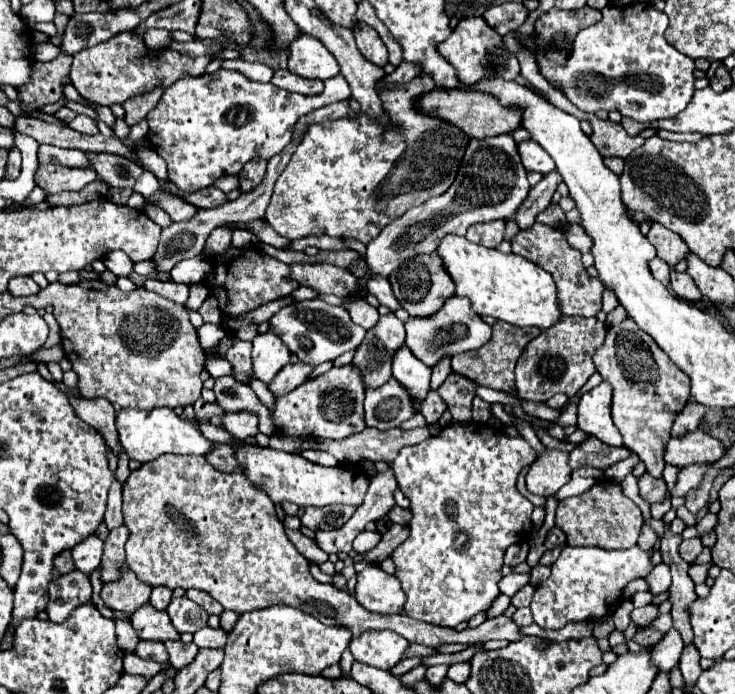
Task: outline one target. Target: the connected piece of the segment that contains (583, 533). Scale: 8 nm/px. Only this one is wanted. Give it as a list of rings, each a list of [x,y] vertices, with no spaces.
[[[602,480],[588,492],[560,500],[556,510],[556,526],[568,536],[568,544],[574,546],[598,546],[606,550],[632,548],[638,542],[642,528],[640,508],[622,494],[620,484]]]

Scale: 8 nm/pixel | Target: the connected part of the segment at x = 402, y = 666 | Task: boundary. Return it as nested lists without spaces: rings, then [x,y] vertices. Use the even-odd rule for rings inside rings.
[[[412,657],[403,659],[398,664],[396,664],[396,666],[394,666],[394,668],[392,668],[390,671],[395,676],[401,677],[413,668],[419,666],[421,664],[422,659],[423,657]]]

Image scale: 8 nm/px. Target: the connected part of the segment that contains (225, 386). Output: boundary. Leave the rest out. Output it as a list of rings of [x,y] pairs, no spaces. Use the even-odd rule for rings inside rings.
[[[220,376],[216,378],[216,402],[226,410],[226,412],[254,412],[260,418],[260,432],[272,436],[274,434],[274,424],[270,420],[268,408],[258,400],[254,390],[236,380],[234,376]]]

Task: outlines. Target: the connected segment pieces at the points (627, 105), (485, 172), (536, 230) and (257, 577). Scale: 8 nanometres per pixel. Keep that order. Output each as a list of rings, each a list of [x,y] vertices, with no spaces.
[[[634,2],[624,8],[606,6],[604,18],[584,30],[580,30],[572,42],[570,54],[564,58],[564,62],[554,62],[546,56],[546,48],[540,46],[538,34],[532,32],[530,36],[520,34],[518,30],[512,30],[504,36],[504,48],[510,54],[518,54],[522,50],[530,50],[536,56],[540,74],[554,86],[562,90],[562,94],[582,112],[614,112],[618,110],[624,118],[632,118],[636,122],[658,122],[674,118],[682,108],[686,108],[694,96],[694,60],[676,48],[672,48],[664,40],[664,30],[668,26],[668,16],[660,10],[656,10],[650,2]]]
[[[492,136],[484,140],[470,138],[468,148],[462,158],[460,172],[454,184],[438,198],[426,200],[422,206],[410,208],[402,218],[388,224],[378,238],[374,238],[366,248],[366,276],[358,278],[362,286],[360,292],[344,296],[342,308],[350,308],[354,300],[360,300],[368,292],[368,280],[374,276],[388,278],[394,270],[398,270],[406,260],[412,260],[420,254],[430,254],[438,246],[438,240],[446,234],[464,236],[468,226],[490,222],[490,220],[508,220],[516,214],[520,204],[526,200],[530,192],[530,184],[526,178],[526,170],[522,168],[518,146],[512,136]]]
[[[540,222],[534,224],[530,230],[520,230],[512,238],[512,252],[528,258],[530,262],[542,266],[546,272],[552,274],[554,284],[558,288],[558,308],[566,316],[596,316],[602,308],[602,294],[604,284],[598,278],[588,276],[586,268],[582,266],[580,252],[574,250],[560,228],[550,228]]]
[[[166,454],[130,472],[128,480],[124,482],[124,524],[130,530],[130,536],[126,542],[126,564],[138,576],[140,582],[146,582],[150,586],[166,586],[170,590],[178,586],[184,590],[188,588],[204,590],[214,600],[218,600],[224,606],[224,610],[234,610],[238,614],[244,614],[250,610],[282,604],[282,606],[292,606],[296,610],[312,614],[326,626],[348,628],[352,636],[360,636],[368,630],[390,628],[398,632],[400,636],[404,636],[408,642],[424,644],[430,648],[438,648],[442,644],[474,644],[474,642],[486,642],[492,638],[514,642],[520,638],[518,626],[514,624],[512,618],[504,614],[492,620],[484,620],[476,628],[456,630],[456,628],[426,624],[406,614],[384,616],[384,614],[368,612],[364,606],[358,604],[358,600],[352,594],[314,580],[314,576],[310,574],[308,560],[290,542],[286,528],[278,520],[276,508],[268,496],[262,496],[262,492],[258,492],[258,488],[254,488],[254,484],[250,484],[242,474],[222,474],[214,470],[204,456]]]

